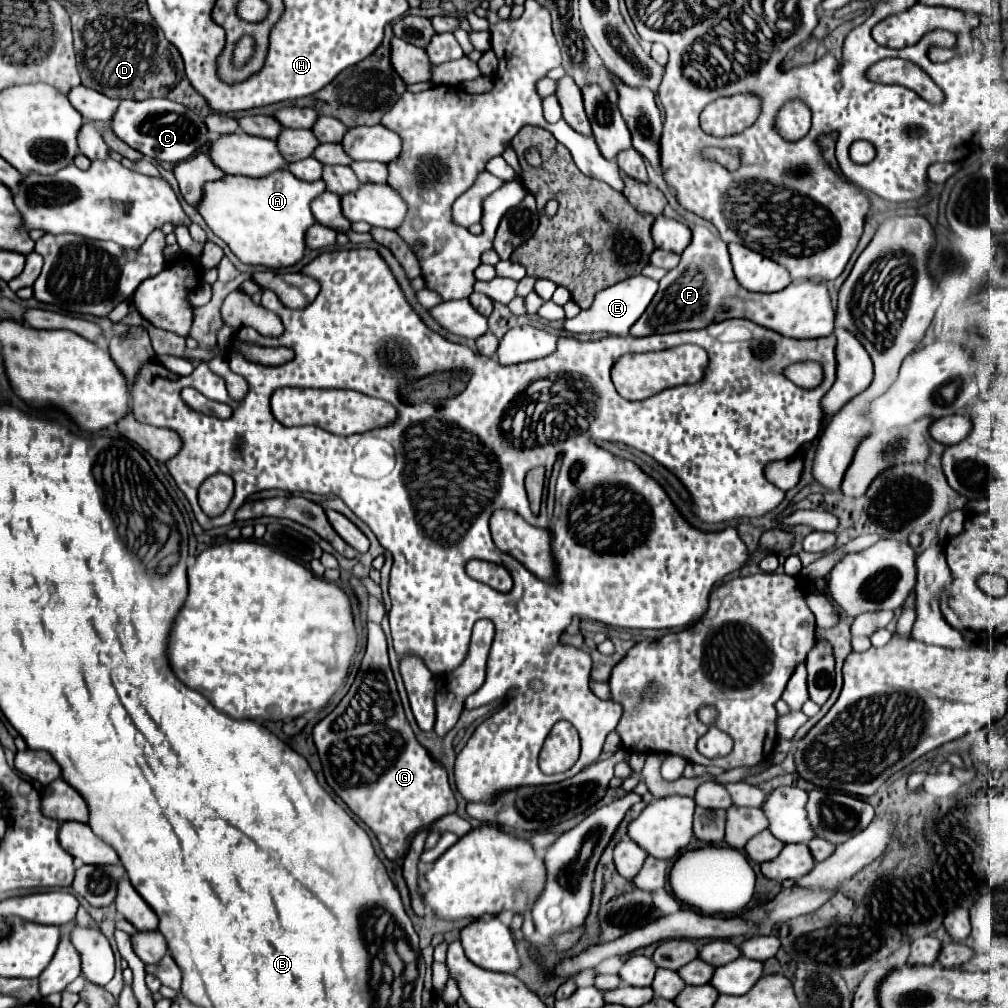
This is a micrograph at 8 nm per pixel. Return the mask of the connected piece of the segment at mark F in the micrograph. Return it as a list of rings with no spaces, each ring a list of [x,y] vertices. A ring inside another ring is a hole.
[[[692,228],[692,242],[682,252],[680,264],[662,280],[644,318],[632,326],[630,336],[642,338],[652,334],[668,334],[682,330],[700,330],[728,318],[748,318],[764,328],[776,330],[792,338],[824,338],[834,332],[834,310],[824,282],[792,282],[774,294],[756,294],[744,290],[732,272],[726,242],[708,228]]]

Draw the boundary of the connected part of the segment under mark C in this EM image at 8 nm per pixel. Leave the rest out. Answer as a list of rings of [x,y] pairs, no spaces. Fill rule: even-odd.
[[[146,98],[142,102],[122,100],[120,110],[116,110],[116,118],[112,118],[112,130],[120,140],[144,156],[172,164],[194,156],[208,142],[204,118],[168,98]]]

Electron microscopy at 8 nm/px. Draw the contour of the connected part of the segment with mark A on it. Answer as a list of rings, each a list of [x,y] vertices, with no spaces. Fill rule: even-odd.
[[[288,170],[258,180],[248,176],[224,176],[222,180],[204,186],[204,202],[200,202],[198,212],[208,228],[228,244],[240,262],[286,268],[304,258],[306,230],[314,224],[310,202],[322,192],[326,192],[322,180],[304,182]]]

